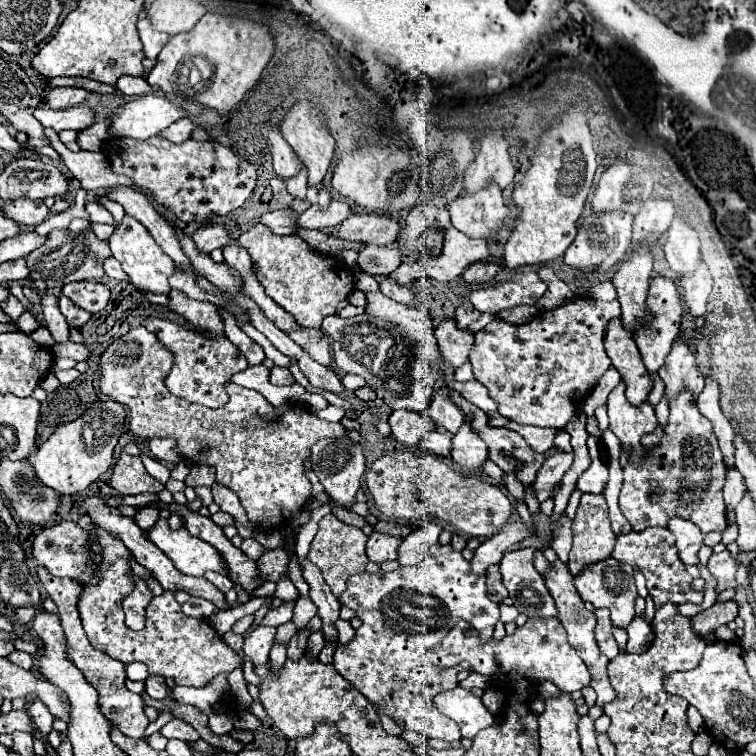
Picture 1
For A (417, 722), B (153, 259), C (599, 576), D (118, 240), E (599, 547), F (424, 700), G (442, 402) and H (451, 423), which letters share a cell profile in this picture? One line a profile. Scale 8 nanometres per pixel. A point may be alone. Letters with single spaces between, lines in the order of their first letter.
A F
B D
C
E
G H

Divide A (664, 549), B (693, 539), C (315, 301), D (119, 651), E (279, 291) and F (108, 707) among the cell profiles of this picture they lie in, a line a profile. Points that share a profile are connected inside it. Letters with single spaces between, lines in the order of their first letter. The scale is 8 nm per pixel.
A
B
C E
D
F

